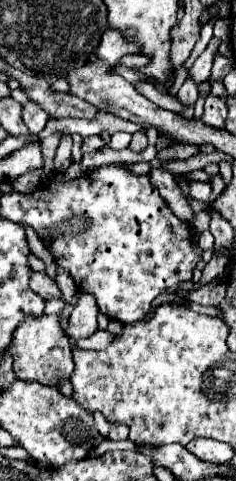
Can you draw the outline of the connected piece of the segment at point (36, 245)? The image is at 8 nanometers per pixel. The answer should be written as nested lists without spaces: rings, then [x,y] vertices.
[[[25,226],[24,228],[30,251],[45,263],[47,275],[55,279],[58,265],[53,256],[45,248],[44,243],[38,237],[34,229],[29,226]]]

